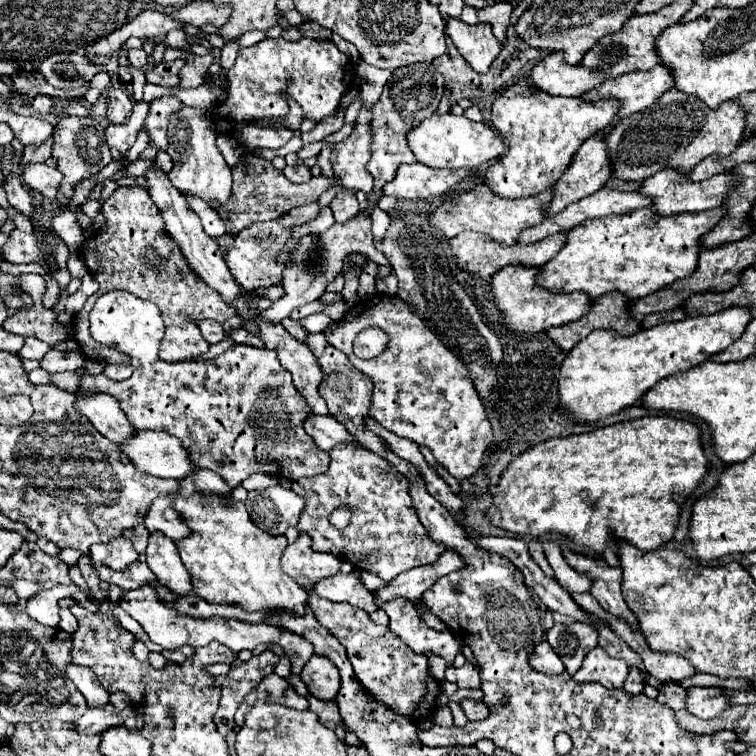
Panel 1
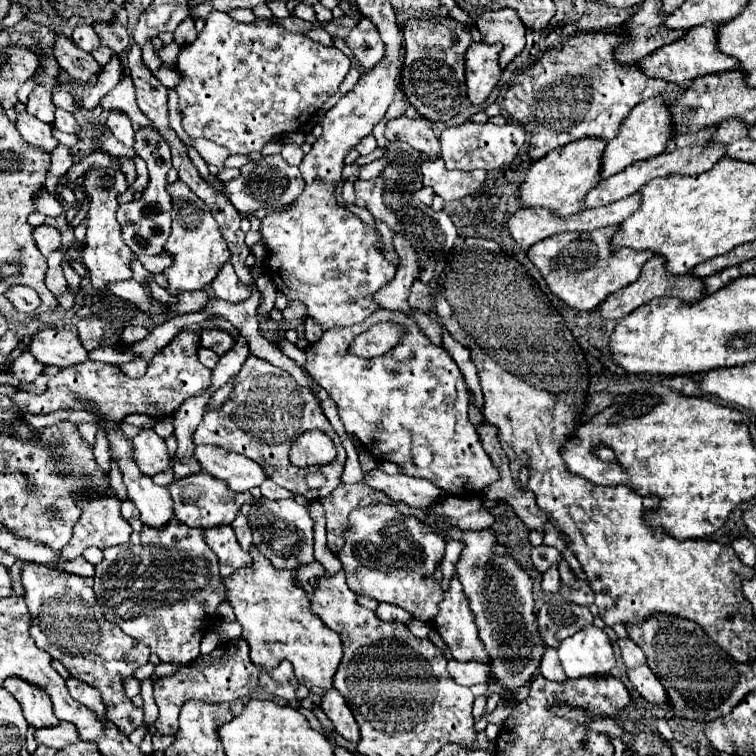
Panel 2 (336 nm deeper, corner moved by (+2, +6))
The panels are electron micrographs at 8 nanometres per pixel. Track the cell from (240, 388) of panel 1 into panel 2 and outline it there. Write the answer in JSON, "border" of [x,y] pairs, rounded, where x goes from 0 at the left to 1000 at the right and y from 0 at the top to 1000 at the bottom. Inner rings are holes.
{"border":[[[329,470],[327,478],[321,480],[319,491],[308,499],[308,517],[306,522],[298,528],[298,533],[287,541],[276,541],[269,549],[269,557],[263,560],[261,570],[255,573],[255,586],[274,586],[274,589],[287,589],[295,591],[300,597],[311,597],[311,599],[321,599],[327,604],[332,604],[335,610],[340,610],[353,631],[358,631],[366,642],[382,647],[385,652],[396,652],[406,660],[417,660],[417,657],[427,657],[433,652],[438,652],[438,647],[443,647],[443,642],[448,642],[448,631],[454,626],[454,615],[456,615],[456,594],[451,591],[448,575],[438,567],[438,560],[433,557],[422,530],[417,528],[417,522],[409,515],[401,515],[398,509],[390,509],[390,501],[382,493],[374,493],[374,488],[361,485],[358,480]],[[398,565],[409,565],[409,567],[425,567],[427,573],[433,573],[443,591],[446,591],[446,604],[438,615],[430,615],[427,620],[422,620],[430,631],[433,639],[422,647],[422,649],[411,649],[403,631],[401,631],[401,620],[385,615],[377,591],[385,591],[390,583],[390,573]]]}

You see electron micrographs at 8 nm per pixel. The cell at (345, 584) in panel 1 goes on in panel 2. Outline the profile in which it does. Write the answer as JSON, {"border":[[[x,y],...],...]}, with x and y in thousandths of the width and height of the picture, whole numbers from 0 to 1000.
{"border":[[[496,668],[491,673],[470,673],[464,697],[448,739],[459,761],[459,774],[472,787],[488,787],[496,795],[528,800],[546,811],[549,819],[570,824],[578,811],[578,798],[586,792],[583,776],[573,771],[573,755],[581,750],[589,729],[589,713],[573,700],[565,700],[549,684],[533,687],[525,673]]]}

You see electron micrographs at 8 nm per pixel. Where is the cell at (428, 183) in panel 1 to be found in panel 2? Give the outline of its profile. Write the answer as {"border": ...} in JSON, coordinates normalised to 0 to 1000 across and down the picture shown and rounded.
{"border":[[[583,210],[575,213],[562,213],[557,218],[560,226],[560,245],[570,247],[575,258],[586,261],[589,266],[610,263],[615,258],[623,258],[634,250],[634,245],[642,239],[642,226],[594,226],[589,224]]]}

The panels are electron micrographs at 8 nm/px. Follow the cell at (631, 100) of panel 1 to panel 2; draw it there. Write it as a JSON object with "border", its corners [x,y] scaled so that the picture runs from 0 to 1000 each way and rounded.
{"border":[[[925,33],[919,38],[911,38],[901,52],[896,52],[896,54],[890,54],[885,60],[877,60],[866,70],[851,75],[843,83],[845,91],[856,102],[877,104],[882,110],[896,110],[896,112],[917,107],[917,104],[938,99],[938,97],[970,94],[972,91],[972,81],[967,81],[967,75],[962,75],[959,70],[951,70],[951,65],[946,65],[946,36],[948,33]]]}

